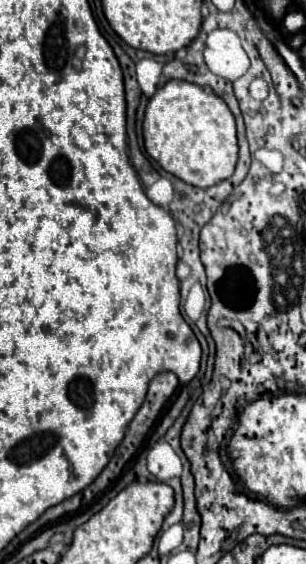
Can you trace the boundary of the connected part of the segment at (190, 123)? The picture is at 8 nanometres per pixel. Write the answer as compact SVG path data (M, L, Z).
M187 80L167 82L149 100L147 110L145 110L145 120L143 120L143 140L145 140L147 154L153 160L157 160L163 170L167 170L169 174L175 174L183 182L197 188L209 188L221 180L227 180L233 174L237 158L239 158L235 118L229 106L217 94L205 92L201 86L191 84Z

